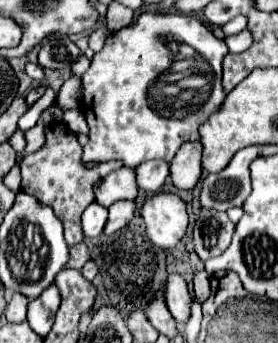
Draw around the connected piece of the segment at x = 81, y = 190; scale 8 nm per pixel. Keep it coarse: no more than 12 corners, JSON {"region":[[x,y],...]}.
{"region":[[64,122],[20,164],[22,192],[48,204],[72,244],[94,184],[120,161],[84,168],[82,146]]}

